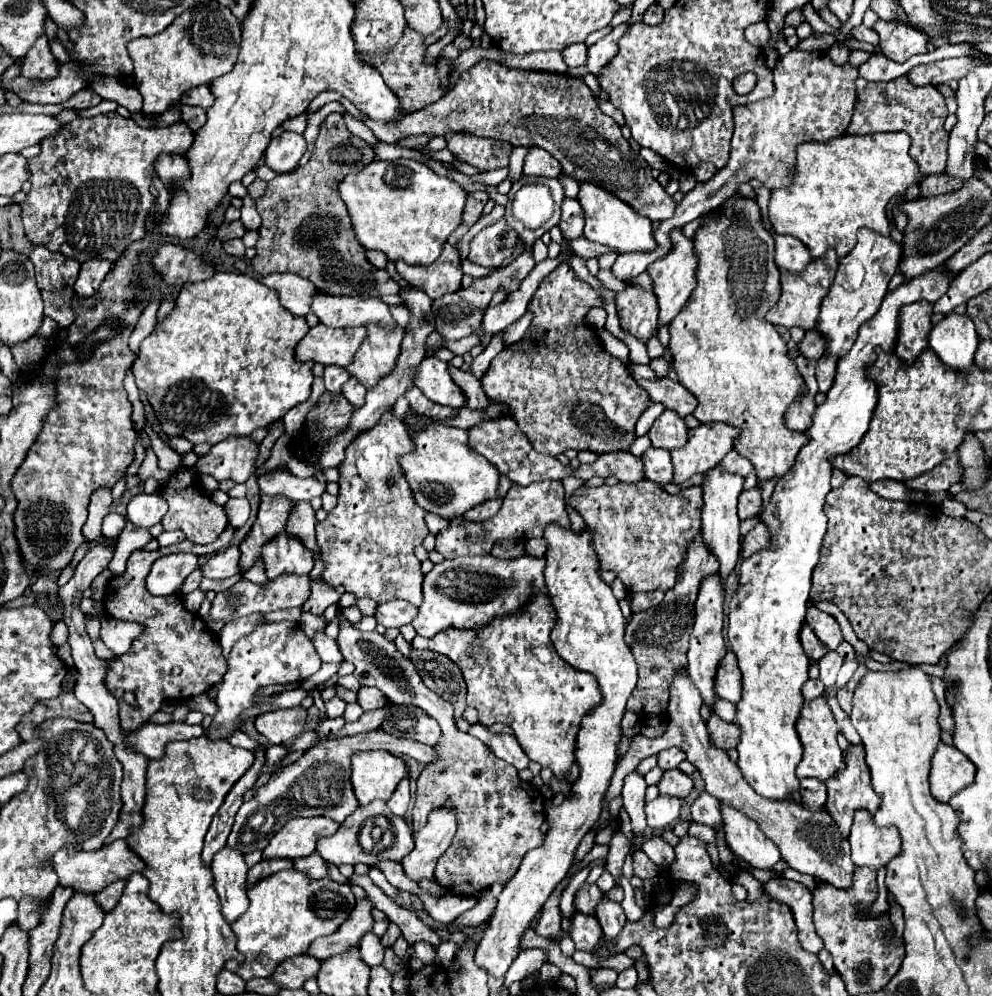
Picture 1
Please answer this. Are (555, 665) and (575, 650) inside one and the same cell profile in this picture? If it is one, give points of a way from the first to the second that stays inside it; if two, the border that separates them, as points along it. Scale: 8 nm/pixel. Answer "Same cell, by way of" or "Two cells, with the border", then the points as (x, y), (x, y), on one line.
Two cells, with the border (551, 602), (557, 611), (557, 625), (553, 628), (551, 640), (559, 656), (565, 662), (571, 664), (571, 666), (593, 674), (597, 679), (603, 698)

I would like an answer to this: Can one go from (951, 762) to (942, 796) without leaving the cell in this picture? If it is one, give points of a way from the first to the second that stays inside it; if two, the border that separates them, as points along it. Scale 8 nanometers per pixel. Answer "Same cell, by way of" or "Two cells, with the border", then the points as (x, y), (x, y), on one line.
Same cell, by way of (942, 779)

